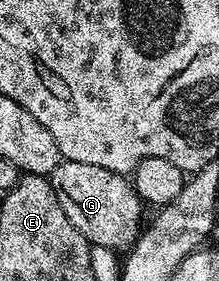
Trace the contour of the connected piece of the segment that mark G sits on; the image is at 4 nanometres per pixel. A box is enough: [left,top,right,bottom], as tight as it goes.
[49,159,145,253]

